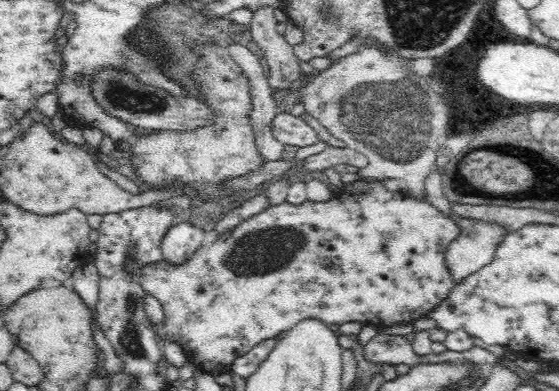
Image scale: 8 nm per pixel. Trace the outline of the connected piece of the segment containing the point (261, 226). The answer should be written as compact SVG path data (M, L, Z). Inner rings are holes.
M362 177L357 181L351 181L351 183L345 182L343 193L335 193L327 201L303 201L303 203L295 205L286 199L281 203L271 205L271 207L255 213L253 217L249 217L248 221L240 226L235 225L233 229L224 234L209 239L209 250L201 247L194 257L187 258L182 264L171 264L162 259L158 262L145 264L137 270L137 276L141 277L141 285L147 289L147 293L151 293L159 299L163 307L165 325L159 327L159 329L163 329L161 339L178 344L187 355L189 362L207 370L207 373L225 373L229 371L225 367L228 367L235 356L245 353L247 349L257 345L259 339L263 339L263 337L277 337L291 323L301 321L303 317L331 325L358 321L369 325L391 327L399 323L414 323L421 317L429 315L431 308L443 299L443 296L455 283L444 253L449 242L452 242L459 235L459 232L459 224L455 219L425 199L420 200L418 197L411 198L401 193L393 193L385 188L383 181ZM345 227L351 227L351 237L347 241L345 241Z

